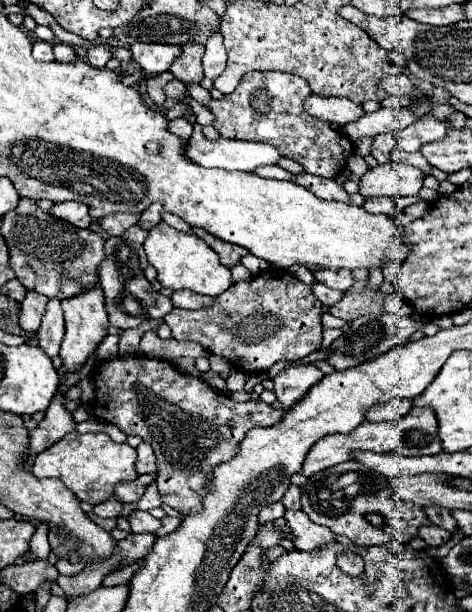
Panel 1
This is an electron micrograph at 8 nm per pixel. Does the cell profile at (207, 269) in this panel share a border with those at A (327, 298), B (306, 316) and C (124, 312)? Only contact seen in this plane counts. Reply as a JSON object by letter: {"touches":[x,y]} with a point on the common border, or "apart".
{"A":"apart","B":{"touches":[223,291]},"C":{"touches":[145,254]}}

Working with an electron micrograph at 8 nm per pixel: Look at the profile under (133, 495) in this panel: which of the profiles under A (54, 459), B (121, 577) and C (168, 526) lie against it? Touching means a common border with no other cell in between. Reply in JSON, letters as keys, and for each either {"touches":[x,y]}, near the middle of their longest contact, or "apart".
{"A":{"touches":[122,481]},"B":"apart","C":"apart"}

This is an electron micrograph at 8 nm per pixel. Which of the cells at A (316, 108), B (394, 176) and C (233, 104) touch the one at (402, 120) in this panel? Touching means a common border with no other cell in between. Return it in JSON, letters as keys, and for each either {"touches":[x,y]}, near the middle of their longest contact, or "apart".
{"A":{"touches":[354,121]},"B":"apart","C":{"touches":[346,136]}}

